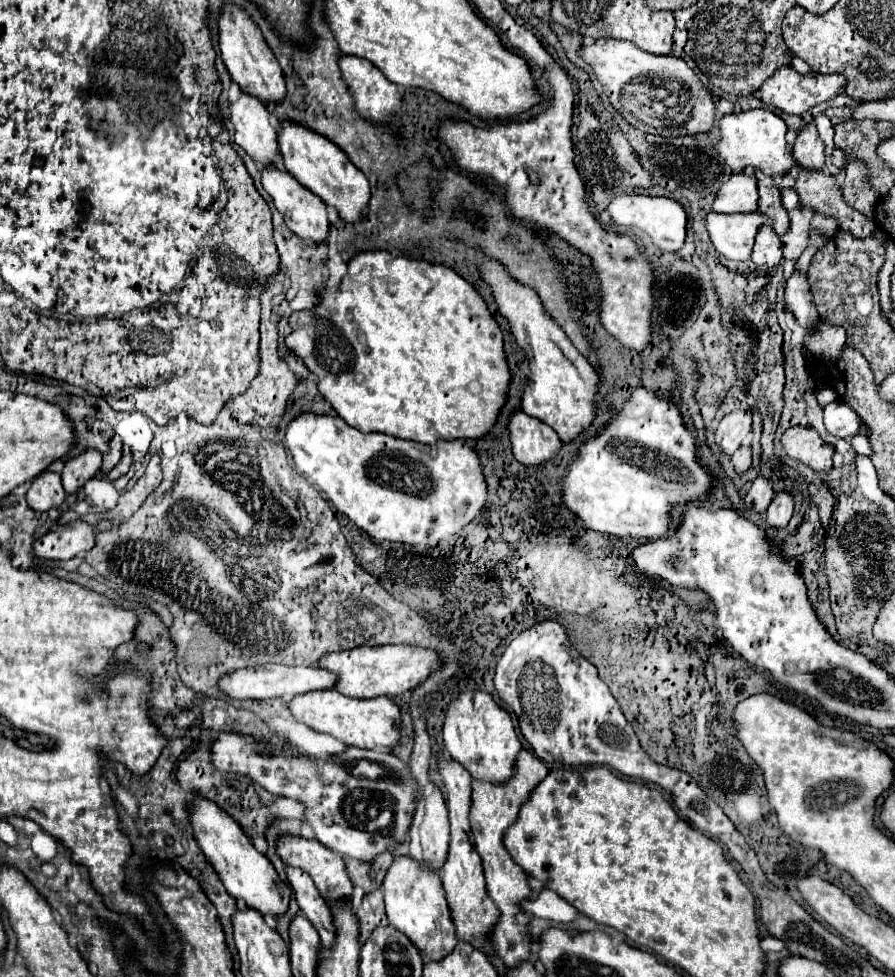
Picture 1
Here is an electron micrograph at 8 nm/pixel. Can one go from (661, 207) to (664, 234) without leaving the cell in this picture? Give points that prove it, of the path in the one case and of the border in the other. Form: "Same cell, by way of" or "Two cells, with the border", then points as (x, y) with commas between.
Same cell, by way of (658, 221)

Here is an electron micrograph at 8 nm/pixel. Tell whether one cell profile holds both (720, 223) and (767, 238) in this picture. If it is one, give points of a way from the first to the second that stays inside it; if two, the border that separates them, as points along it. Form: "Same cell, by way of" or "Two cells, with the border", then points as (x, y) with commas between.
Two cells, with the border (751, 259), (755, 239), (757, 233), (759, 232), (759, 229), (764, 224), (770, 222)

